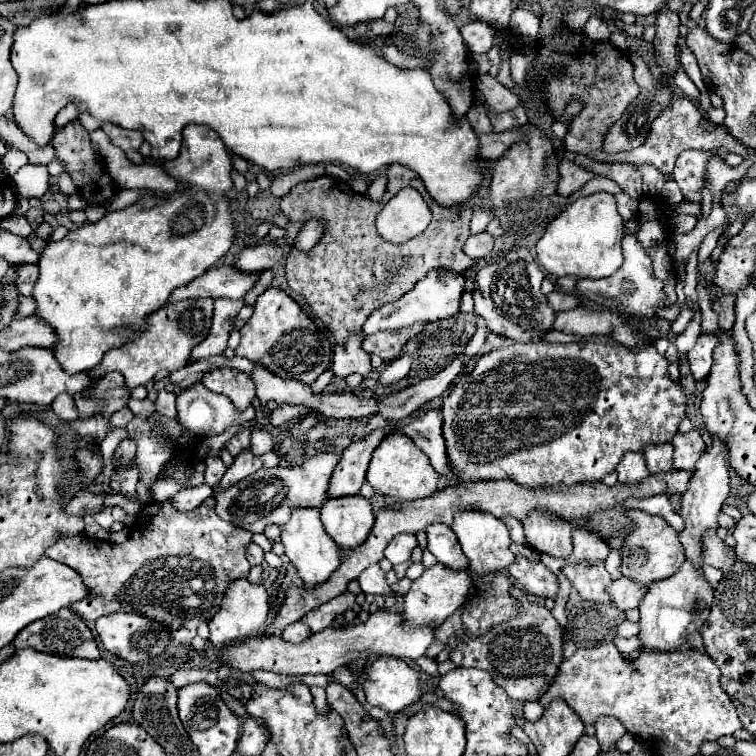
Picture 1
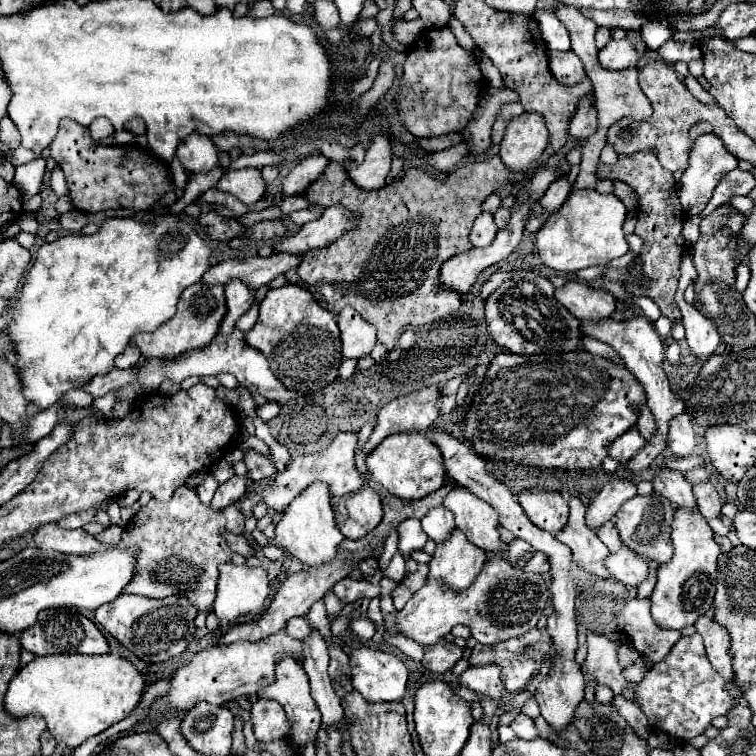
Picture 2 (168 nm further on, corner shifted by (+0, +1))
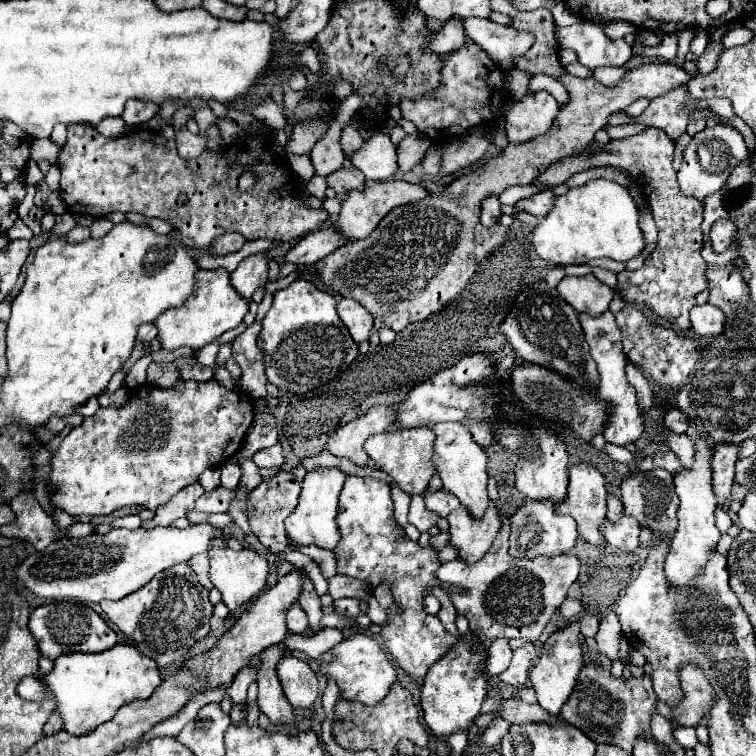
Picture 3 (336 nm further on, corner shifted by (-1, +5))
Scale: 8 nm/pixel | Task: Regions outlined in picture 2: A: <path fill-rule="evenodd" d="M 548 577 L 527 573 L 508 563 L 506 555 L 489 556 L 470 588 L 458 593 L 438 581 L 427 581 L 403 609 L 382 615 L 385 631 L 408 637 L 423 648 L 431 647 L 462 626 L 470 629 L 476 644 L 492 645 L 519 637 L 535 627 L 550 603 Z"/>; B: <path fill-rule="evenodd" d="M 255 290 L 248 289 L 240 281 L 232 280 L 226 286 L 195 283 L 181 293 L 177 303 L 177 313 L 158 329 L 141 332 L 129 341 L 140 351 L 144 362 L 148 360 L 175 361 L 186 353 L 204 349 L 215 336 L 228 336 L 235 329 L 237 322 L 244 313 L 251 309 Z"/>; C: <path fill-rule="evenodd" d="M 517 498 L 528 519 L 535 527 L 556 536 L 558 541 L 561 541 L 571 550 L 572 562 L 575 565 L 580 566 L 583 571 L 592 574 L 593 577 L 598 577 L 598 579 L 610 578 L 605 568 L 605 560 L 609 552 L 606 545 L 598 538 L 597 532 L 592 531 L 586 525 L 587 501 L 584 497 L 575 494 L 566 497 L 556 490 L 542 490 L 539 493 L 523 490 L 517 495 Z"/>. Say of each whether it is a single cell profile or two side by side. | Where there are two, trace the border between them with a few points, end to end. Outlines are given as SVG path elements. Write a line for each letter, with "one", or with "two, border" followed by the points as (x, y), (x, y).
A: one
B: two, border (224, 286), (225, 314), (215, 332), (216, 335)
C: two, border (567, 497), (568, 517), (565, 526), (556, 535)

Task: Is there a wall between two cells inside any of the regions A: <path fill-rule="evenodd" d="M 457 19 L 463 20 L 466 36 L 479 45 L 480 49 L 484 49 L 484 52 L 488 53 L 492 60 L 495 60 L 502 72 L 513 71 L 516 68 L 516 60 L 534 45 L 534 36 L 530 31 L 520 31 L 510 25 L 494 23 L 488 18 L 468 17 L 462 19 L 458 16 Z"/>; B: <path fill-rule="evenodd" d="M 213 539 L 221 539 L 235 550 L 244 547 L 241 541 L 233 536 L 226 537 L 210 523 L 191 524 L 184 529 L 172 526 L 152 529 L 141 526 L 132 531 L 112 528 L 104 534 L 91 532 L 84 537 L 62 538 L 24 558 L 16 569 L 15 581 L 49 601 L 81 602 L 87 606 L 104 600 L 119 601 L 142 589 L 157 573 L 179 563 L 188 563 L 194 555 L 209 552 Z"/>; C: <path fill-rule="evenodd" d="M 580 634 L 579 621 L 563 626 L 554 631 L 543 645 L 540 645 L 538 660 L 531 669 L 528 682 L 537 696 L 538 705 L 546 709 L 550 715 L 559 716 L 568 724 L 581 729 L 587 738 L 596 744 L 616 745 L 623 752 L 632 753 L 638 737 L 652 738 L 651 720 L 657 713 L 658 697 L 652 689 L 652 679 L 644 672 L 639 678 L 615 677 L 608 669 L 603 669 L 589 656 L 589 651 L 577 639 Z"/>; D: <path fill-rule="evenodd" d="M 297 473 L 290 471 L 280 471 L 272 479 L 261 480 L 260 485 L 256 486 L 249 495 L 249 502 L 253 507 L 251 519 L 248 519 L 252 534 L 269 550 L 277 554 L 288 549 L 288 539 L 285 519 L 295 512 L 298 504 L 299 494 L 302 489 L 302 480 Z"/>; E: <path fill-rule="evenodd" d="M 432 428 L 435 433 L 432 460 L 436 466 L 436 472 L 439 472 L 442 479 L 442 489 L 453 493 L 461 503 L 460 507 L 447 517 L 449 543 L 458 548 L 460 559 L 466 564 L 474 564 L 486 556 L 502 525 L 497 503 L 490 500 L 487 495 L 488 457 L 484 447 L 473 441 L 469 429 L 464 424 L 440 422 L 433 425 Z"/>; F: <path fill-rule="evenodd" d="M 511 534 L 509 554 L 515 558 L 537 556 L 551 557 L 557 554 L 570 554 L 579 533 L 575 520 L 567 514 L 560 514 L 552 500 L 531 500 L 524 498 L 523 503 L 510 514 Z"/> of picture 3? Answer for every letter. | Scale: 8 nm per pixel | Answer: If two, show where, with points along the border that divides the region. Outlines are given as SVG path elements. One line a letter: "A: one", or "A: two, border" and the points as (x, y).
A: one
B: one
C: two, border (581, 644), (582, 667), (569, 697), (562, 704), (558, 715)
D: one
E: two, border (490, 500), (485, 511), (477, 518), (461, 505)
F: one

